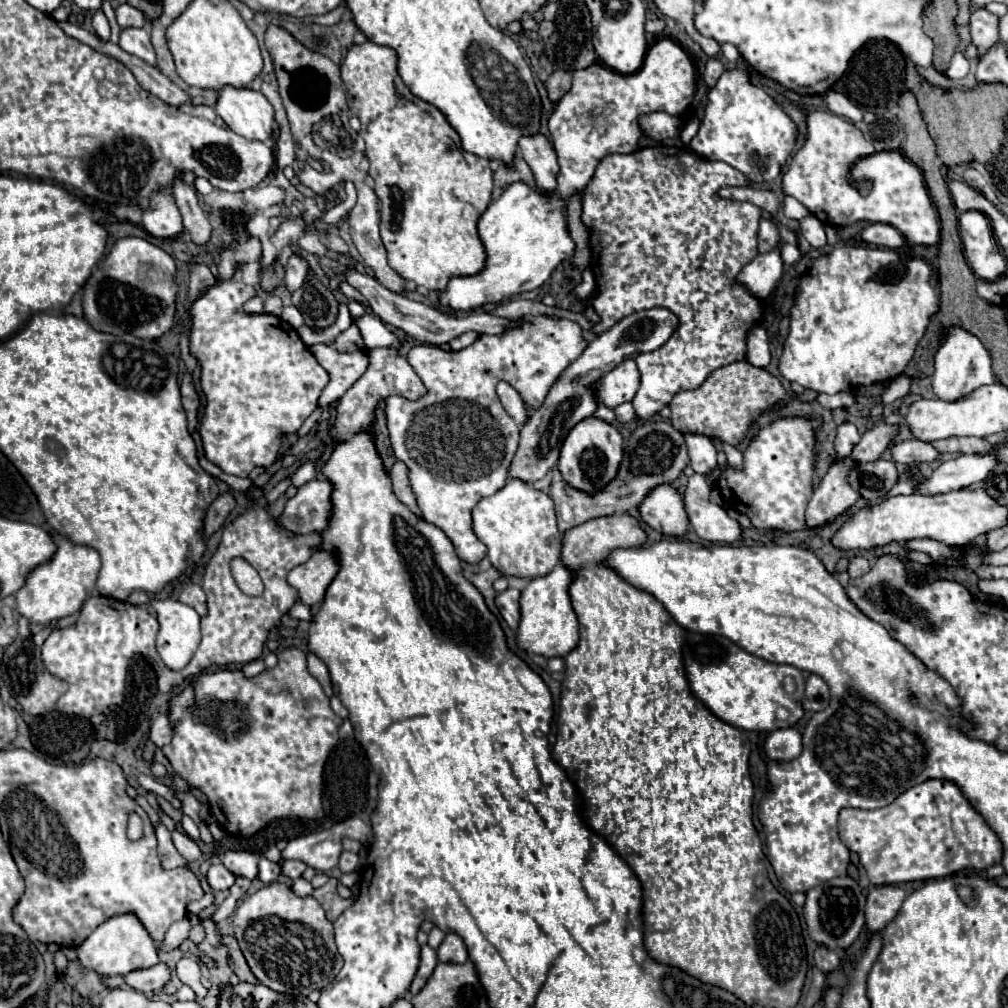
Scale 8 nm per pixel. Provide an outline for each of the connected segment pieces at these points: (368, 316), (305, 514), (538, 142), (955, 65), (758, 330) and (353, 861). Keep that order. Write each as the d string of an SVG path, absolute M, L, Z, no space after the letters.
M366 312L360 320L356 320L356 324L358 324L360 332L362 332L366 348L380 348L380 346L398 348L398 338L372 312Z
M312 480L298 488L298 494L288 500L282 524L294 534L322 532L328 528L332 514L332 484L330 480Z
M536 134L520 140L520 152L534 172L538 192L552 192L556 188L556 176L560 172L552 144L542 134Z
M961 53L961 57L955 58L955 62L952 62L952 70L946 70L944 74L952 80L960 80L968 74L968 70L970 70L970 62Z
M754 326L748 332L748 338L746 338L746 360L752 366L758 366L758 368L766 368L768 362L770 362L768 336L766 336L766 330L762 326Z
M342 852L338 868L340 868L342 872L354 872L356 866L358 866L358 856L356 856L354 852Z

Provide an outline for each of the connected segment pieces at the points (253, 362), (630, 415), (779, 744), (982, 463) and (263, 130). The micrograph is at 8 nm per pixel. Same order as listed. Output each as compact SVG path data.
M240 270L232 280L220 280L192 304L190 346L202 362L202 392L206 394L200 436L206 458L226 474L246 478L256 466L272 466L280 452L280 434L298 432L302 422L318 406L318 396L328 384L328 372L318 364L298 332L270 314L244 314L242 304L254 296L254 288L244 284Z
M630 402L620 404L620 406L614 410L614 414L616 414L616 420L618 420L620 424L626 424L626 422L634 420L634 408L632 408Z
M796 728L774 730L766 738L764 750L772 760L794 760L802 752L802 734Z
M964 454L960 458L942 462L928 478L918 482L914 492L924 496L934 496L942 492L962 490L974 482L982 482L994 466L996 466L994 454L986 454L986 456Z
M226 86L218 94L216 112L230 130L244 136L246 140L264 142L272 136L274 110L260 92Z

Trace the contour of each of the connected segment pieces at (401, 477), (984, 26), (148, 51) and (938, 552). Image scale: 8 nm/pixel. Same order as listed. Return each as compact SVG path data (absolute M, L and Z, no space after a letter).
M396 462L392 466L392 472L390 472L390 478L392 478L392 490L396 494L396 498L408 506L416 516L420 516L420 508L416 506L416 496L408 484L408 476L406 476L406 466L402 462Z
M986 8L976 10L970 16L970 36L972 42L978 46L980 56L984 56L998 40L998 16L994 16L992 12L988 12Z
M126 28L120 32L120 48L128 54L156 66L156 54L150 44L150 32L146 28Z
M910 540L910 542L906 542L906 546L912 550L918 550L918 552L928 552L936 560L950 556L954 552L954 548L950 548L942 542L936 542L936 540Z

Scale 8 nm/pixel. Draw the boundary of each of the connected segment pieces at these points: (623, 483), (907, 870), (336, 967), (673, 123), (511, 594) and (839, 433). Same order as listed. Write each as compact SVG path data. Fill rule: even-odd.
M646 422L638 430L632 432L628 444L626 444L626 454L620 464L618 476L598 494L590 496L580 490L574 490L566 482L556 482L550 488L550 498L556 504L556 516L558 516L558 530L564 534L566 530L584 524L586 520L594 516L612 516L612 514L622 514L634 506L638 506L644 496L658 484L670 484L678 478L678 474L690 464L686 444L684 444L684 434L676 430L670 422Z
M926 780L902 792L892 804L878 810L858 810L858 808L842 808L838 816L840 840L844 846L860 856L862 866L874 886L880 884L902 884L914 880L930 880L944 878L962 870L982 872L992 864L1002 860L1002 842L996 832L986 824L980 812L972 808L972 804L964 798L962 790L950 780Z
M272 882L244 898L244 902L234 912L234 934L254 976L264 986L282 994L308 996L312 990L322 990L336 978L342 968L342 956L334 944L334 928L332 922L326 920L322 906L312 896L296 896L284 882Z
M652 112L638 116L638 124L644 132L644 136L650 136L656 142L662 142L666 138L678 138L684 130L686 122L678 116L670 116L666 112Z
M508 588L502 594L498 594L496 606L500 608L502 618L508 622L508 626L516 630L520 624L520 590Z
M844 422L838 426L836 430L836 438L834 438L834 448L852 448L856 446L856 442L860 440L860 434L856 430L854 424Z

